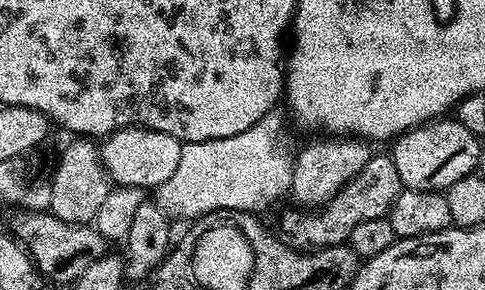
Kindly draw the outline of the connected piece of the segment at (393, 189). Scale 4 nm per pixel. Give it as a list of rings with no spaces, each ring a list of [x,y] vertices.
[[[373,153],[366,168],[362,168],[362,172],[358,172],[354,180],[347,182],[326,205],[313,209],[311,212],[305,212],[300,208],[291,208],[292,210],[286,211],[284,219],[280,222],[279,233],[293,247],[304,252],[311,251],[313,248],[345,245],[350,232],[354,232],[354,227],[362,224],[362,220],[378,220],[385,217],[388,209],[394,204],[394,200],[400,195],[401,189],[398,168],[394,168],[391,153]]]

